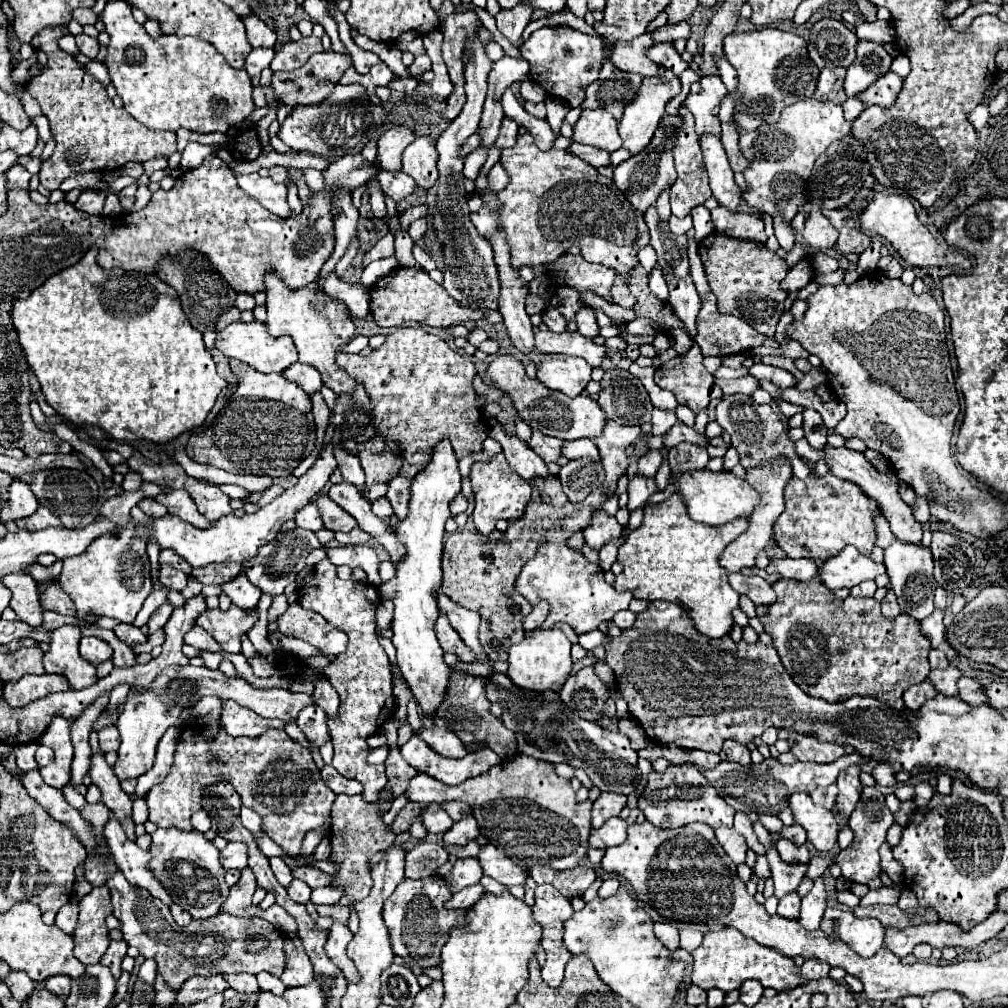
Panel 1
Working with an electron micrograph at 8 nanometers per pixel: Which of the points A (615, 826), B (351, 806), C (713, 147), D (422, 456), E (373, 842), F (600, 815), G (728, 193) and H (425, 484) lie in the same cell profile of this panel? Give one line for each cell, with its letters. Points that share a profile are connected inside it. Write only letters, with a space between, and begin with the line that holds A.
A
B E
C G
D
F
H

